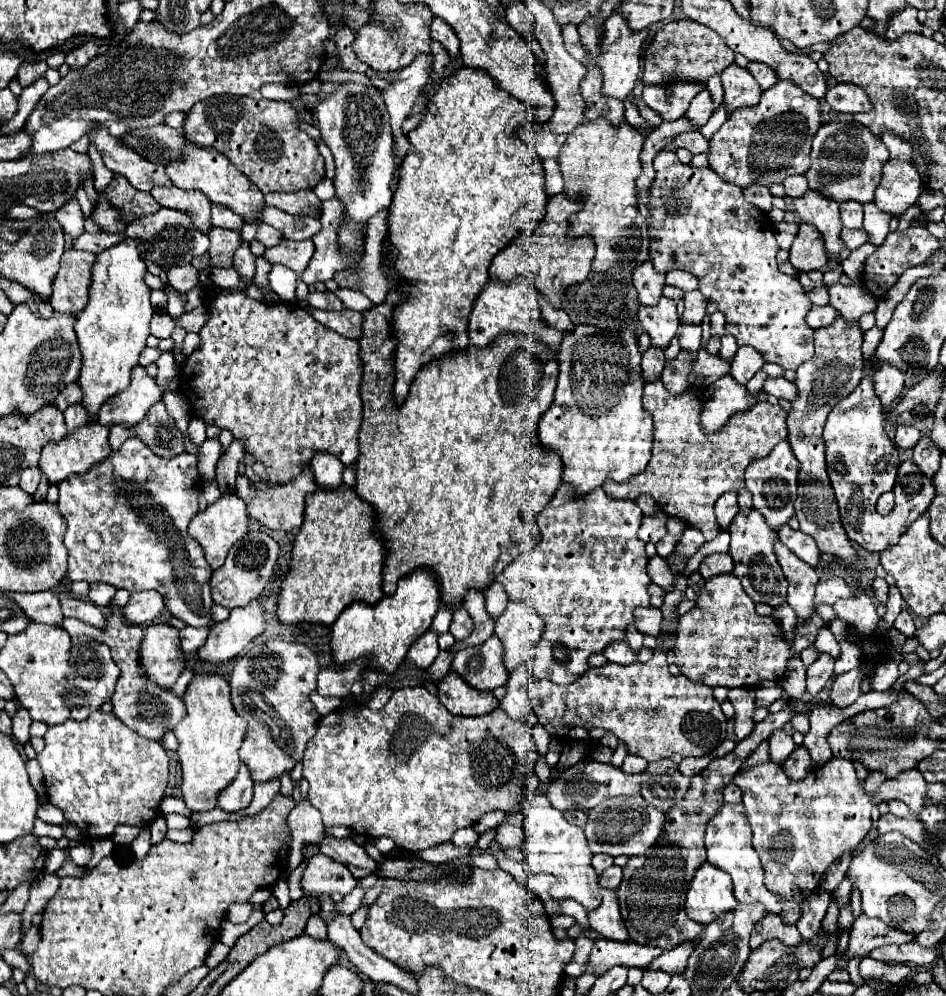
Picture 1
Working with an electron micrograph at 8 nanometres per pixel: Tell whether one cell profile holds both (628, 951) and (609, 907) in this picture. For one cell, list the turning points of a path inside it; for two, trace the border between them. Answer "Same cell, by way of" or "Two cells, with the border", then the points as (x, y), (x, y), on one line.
Two cells, with the border (596, 936), (601, 936), (607, 938), (608, 940), (617, 941), (626, 941), (629, 939)

